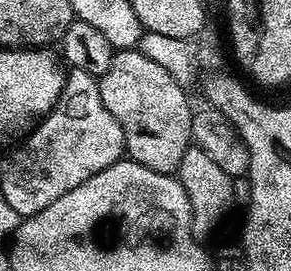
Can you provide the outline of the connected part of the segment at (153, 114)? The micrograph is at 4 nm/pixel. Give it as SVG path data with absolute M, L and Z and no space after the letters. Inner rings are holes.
M138 48L120 49L113 55L113 63L109 63L109 71L98 78L101 91L101 103L109 107L113 119L121 123L125 153L130 160L141 163L141 167L149 167L149 171L178 174L181 159L185 159L185 151L192 144L190 123L193 106L187 102L188 90L164 71L158 63L153 63L149 55L139 52Z

